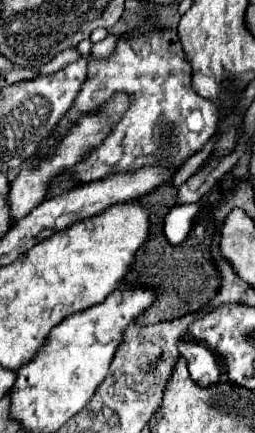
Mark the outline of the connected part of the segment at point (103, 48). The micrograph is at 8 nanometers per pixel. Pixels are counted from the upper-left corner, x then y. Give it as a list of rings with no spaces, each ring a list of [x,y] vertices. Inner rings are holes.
[[[109,35],[109,37],[105,37],[103,41],[95,43],[95,45],[93,45],[93,51],[91,51],[91,57],[93,57],[93,59],[103,59],[103,57],[109,57],[109,55],[113,53],[113,49],[115,49],[117,41],[119,41],[119,37]]]

